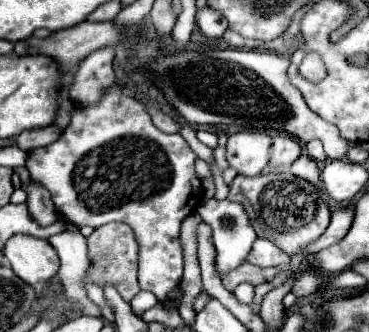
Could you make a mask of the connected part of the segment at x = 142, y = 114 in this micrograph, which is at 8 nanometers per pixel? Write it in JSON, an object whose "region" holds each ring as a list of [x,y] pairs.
{"region":[[[114,84],[104,90],[102,98],[90,106],[76,106],[72,110],[70,126],[62,132],[62,136],[44,146],[30,152],[26,168],[30,176],[40,186],[52,194],[52,202],[56,210],[78,226],[98,228],[106,222],[126,222],[132,226],[136,234],[136,242],[140,246],[140,266],[138,266],[138,282],[142,290],[152,292],[158,302],[164,302],[168,294],[180,284],[184,258],[180,248],[180,224],[182,220],[196,210],[200,204],[200,180],[194,172],[196,154],[188,146],[188,142],[180,134],[164,134],[158,130],[146,106],[130,96],[124,96],[120,86]]]}

